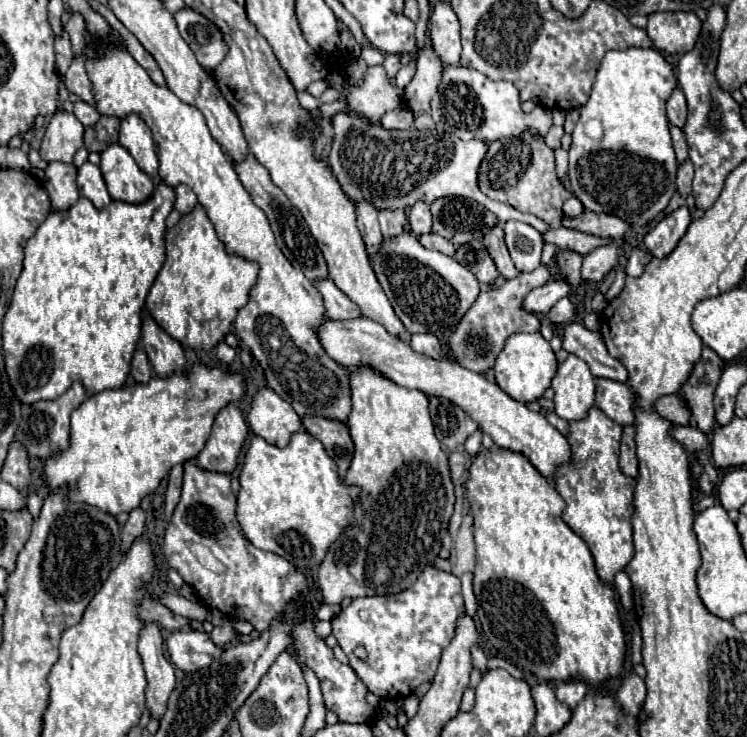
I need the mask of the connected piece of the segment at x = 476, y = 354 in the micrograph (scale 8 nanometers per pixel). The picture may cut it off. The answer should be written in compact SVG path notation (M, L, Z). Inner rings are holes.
M538 266L534 272L520 274L512 280L506 280L506 284L502 284L500 288L482 292L448 338L448 348L452 348L452 358L462 368L468 368L478 374L486 374L488 370L492 370L496 356L502 352L508 336L516 332L538 332L540 320L534 312L524 310L524 296L532 288L544 286L548 278L550 278L550 270L546 266Z

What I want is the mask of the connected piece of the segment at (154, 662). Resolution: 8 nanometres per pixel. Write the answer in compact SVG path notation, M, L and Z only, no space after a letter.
M156 624L144 626L138 642L138 652L142 656L148 678L146 708L150 710L152 718L160 720L168 708L168 698L176 688L176 676L172 662L164 656L164 640Z

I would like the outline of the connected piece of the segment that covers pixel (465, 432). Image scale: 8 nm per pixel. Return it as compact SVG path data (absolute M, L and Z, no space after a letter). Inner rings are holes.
M430 396L430 416L434 422L436 438L446 452L456 452L470 434L478 430L478 424L456 404Z

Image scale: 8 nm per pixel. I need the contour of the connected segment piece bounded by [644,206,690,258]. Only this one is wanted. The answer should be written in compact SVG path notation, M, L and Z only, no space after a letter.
M686 206L674 210L672 214L664 216L654 230L650 230L644 238L646 250L656 256L656 258L664 258L668 256L676 244L680 242L680 238L684 236L686 228L690 224L690 212Z

